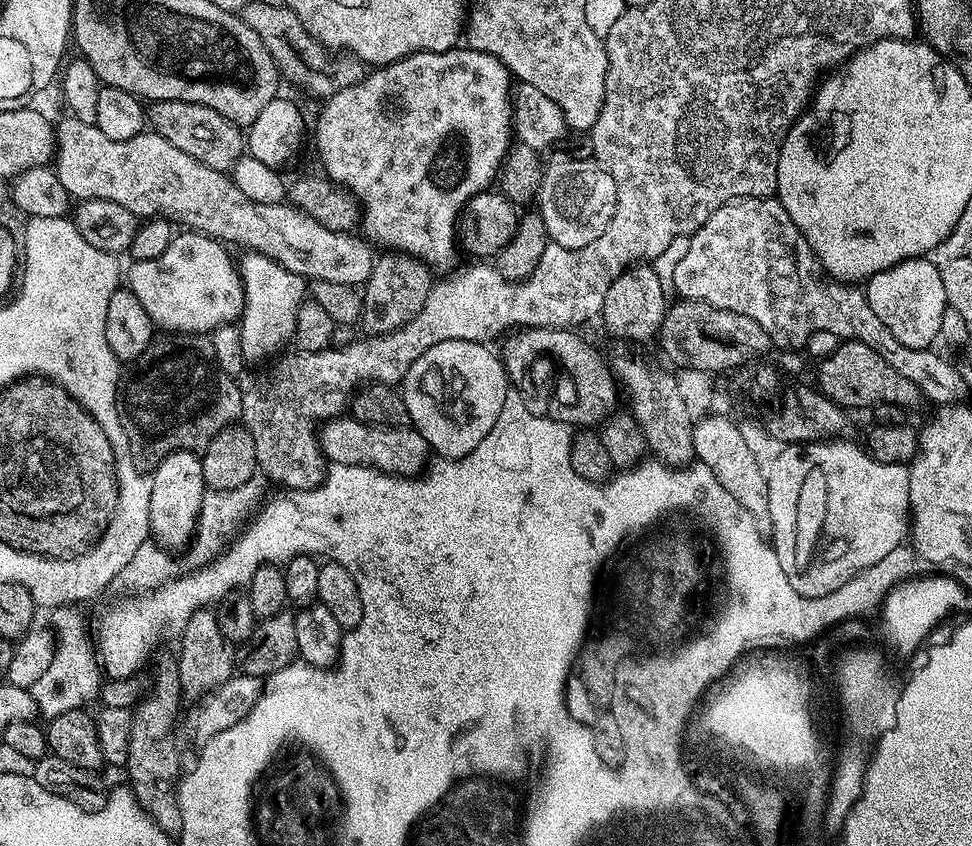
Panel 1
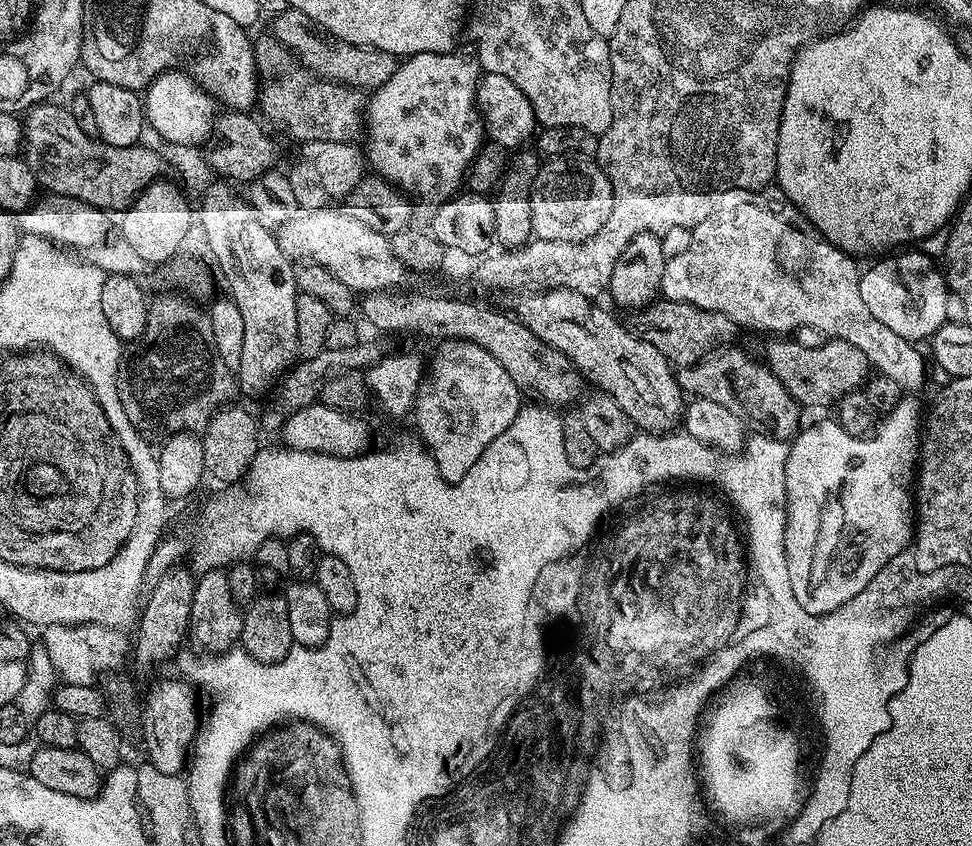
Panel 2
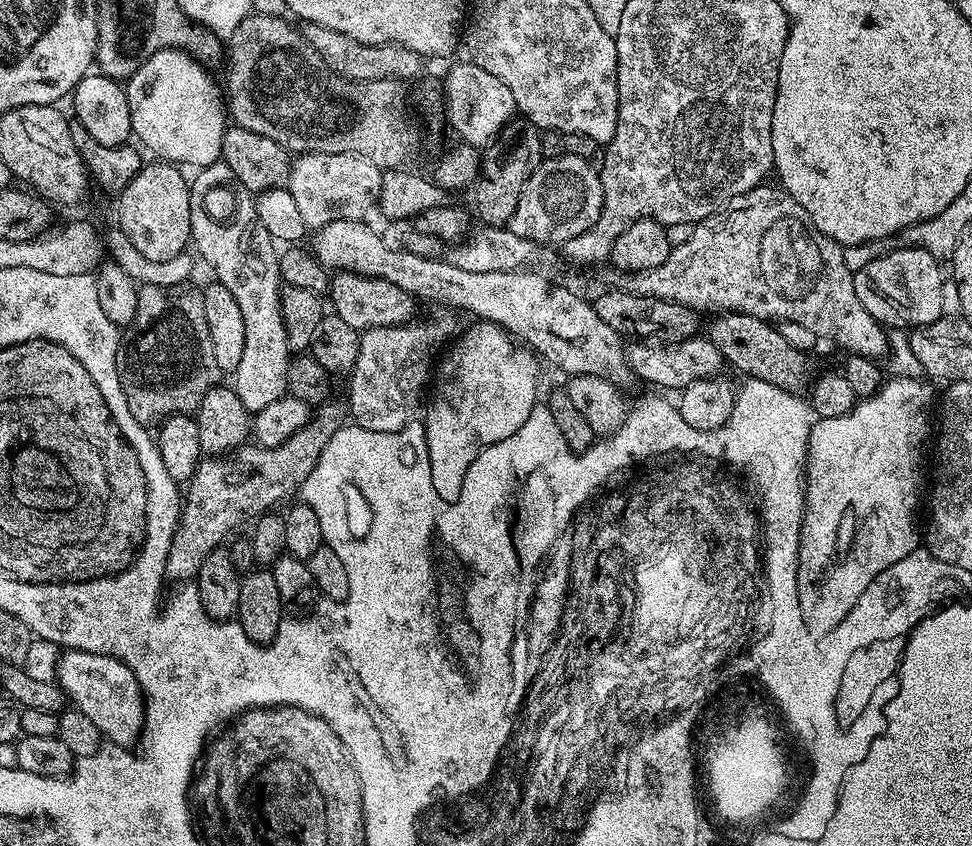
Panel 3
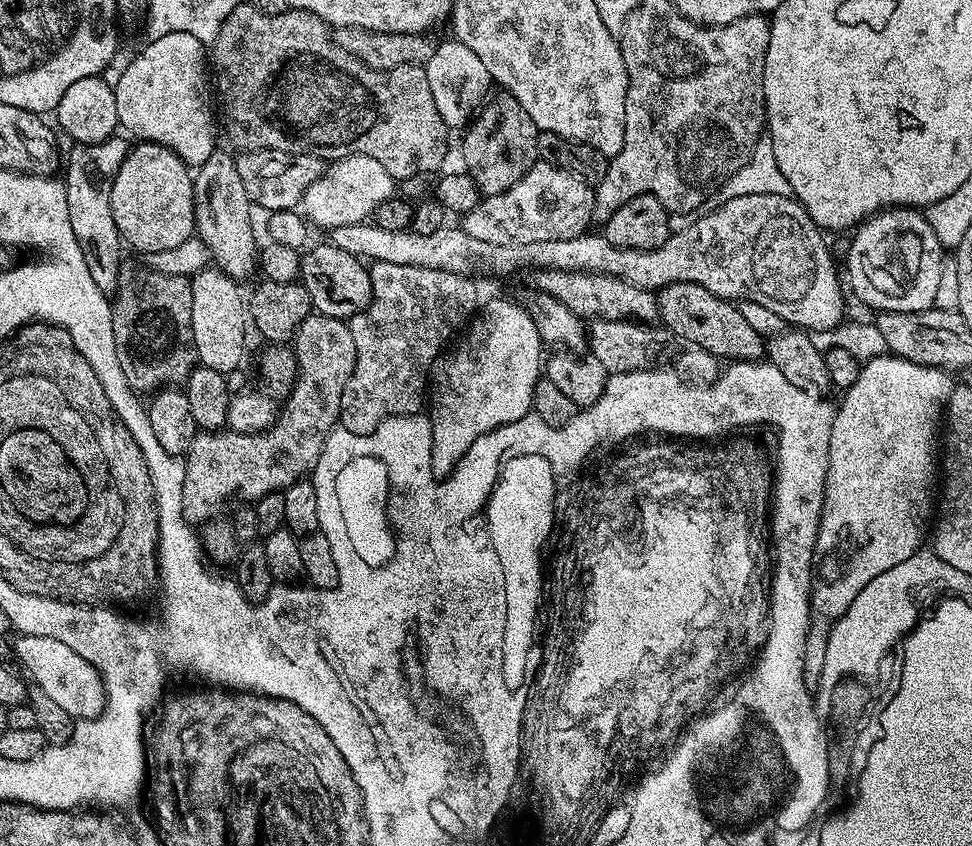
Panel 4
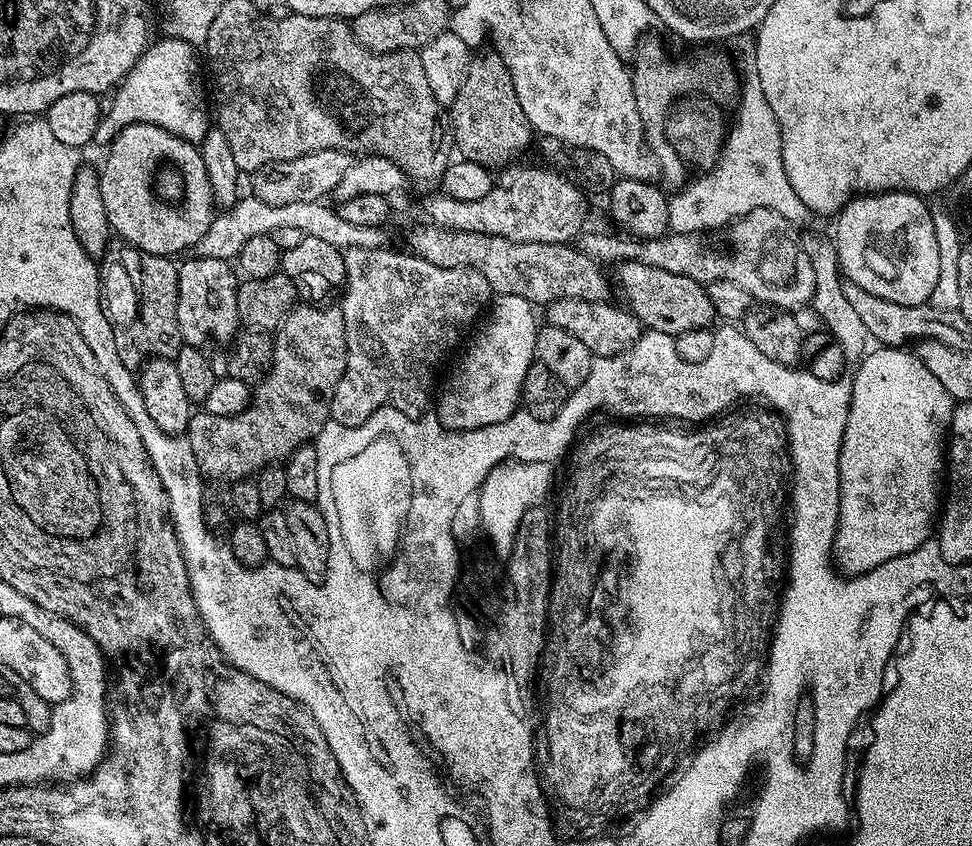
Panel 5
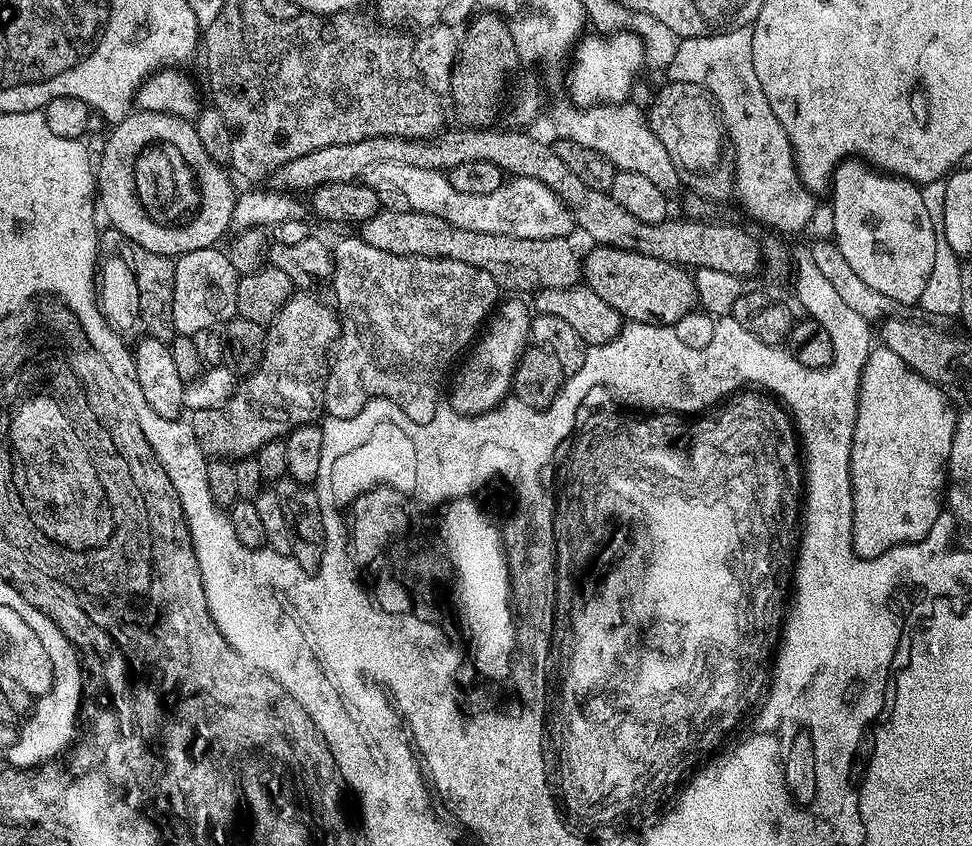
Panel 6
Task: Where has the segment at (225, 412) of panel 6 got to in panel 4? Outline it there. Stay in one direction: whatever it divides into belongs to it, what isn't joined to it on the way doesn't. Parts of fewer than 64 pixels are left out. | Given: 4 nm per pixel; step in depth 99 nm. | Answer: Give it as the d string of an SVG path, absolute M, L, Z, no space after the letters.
M313 314L302 322L294 337L294 387L287 393L279 409L276 422L264 432L233 432L231 430L197 431L184 461L182 482L182 512L188 523L203 526L207 520L225 515L224 507L237 503L236 496L244 502L255 502L271 492L283 492L294 482L305 479L311 473L326 446L328 435L337 427L342 406L342 394L346 390L344 380L344 323L338 318Z

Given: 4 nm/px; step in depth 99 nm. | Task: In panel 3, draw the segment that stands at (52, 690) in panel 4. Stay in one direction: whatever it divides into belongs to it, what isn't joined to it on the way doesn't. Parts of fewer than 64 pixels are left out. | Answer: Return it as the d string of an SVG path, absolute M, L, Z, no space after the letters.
M68 650L59 657L59 663L55 669L55 679L64 689L65 697L74 705L74 708L86 715L101 737L107 738L113 745L119 740L125 740L127 745L135 741L144 730L144 710L146 701L144 694L136 696L140 689L139 682L132 684L136 677L134 673L128 676L130 670L124 672L128 665L120 668L122 661L115 656L103 656L97 652L78 652Z

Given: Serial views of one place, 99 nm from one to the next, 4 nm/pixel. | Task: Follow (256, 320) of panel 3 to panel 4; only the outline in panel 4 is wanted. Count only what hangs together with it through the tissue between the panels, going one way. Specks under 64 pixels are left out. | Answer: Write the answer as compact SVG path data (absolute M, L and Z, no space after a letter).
M214 151L204 164L195 169L192 182L195 235L208 248L208 255L214 261L215 267L222 269L233 280L244 282L258 268L258 243L256 244L256 232L252 229L254 205L248 199L246 186L242 186L236 156L231 151L228 152Z

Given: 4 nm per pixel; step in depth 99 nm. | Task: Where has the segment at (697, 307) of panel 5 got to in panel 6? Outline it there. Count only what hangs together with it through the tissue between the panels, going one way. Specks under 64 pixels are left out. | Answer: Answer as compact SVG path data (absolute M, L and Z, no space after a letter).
M610 244L592 246L582 256L582 280L598 298L610 302L625 321L634 324L663 324L675 326L678 318L693 311L696 303L696 281L679 264L650 258Z

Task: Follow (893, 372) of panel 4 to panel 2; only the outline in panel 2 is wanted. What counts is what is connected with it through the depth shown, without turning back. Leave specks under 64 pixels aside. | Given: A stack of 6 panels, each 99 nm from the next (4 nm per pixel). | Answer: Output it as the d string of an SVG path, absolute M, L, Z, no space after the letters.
M903 398L875 425L867 438L850 434L832 418L806 428L797 431L786 458L788 517L784 527L784 550L788 555L786 570L790 590L798 606L812 616L824 616L850 602L850 598L862 594L870 578L874 578L886 562L901 555L913 539L910 492L900 485L900 476L911 477L918 468L922 408L920 412L916 398Z

